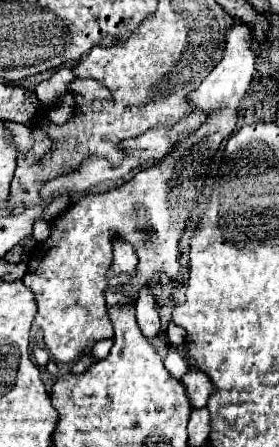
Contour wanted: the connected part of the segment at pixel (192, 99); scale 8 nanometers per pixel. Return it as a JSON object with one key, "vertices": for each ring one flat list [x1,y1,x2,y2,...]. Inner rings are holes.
{"vertices":[[235,21,233,27,227,33,227,43,223,51,223,59,215,65,215,69,203,79,203,83,189,93,187,103,191,109,205,111,207,119,201,123,199,129,195,129,191,135,177,141,171,151,155,163,153,167,139,169,133,179,123,183,121,187,115,187,105,193,89,193,83,195,77,203,73,203,63,215,59,215,51,225,51,235,47,241,37,243,33,249,33,257,29,259,29,269,25,277,21,279,37,301,37,315,35,323,43,329,43,339,55,361,77,361,83,357,87,349,91,349,99,341,111,341,113,339,113,325,109,321,109,305,105,301,105,289,115,289,117,293,125,293,125,297,137,299,143,287,155,285,159,277,167,277,169,281,175,281,179,275,179,241,181,235,187,229,187,219,191,211,199,205,199,201,205,197,207,191,207,175,205,169,213,165,213,157,221,145,223,139,227,139,237,125,239,115,239,103,245,95,245,91,251,85,251,79,255,75,255,55,251,51,251,29,245,23],[113,239,123,239,125,243,131,243,137,253,137,271,135,275,109,275,109,267,113,263]]}

